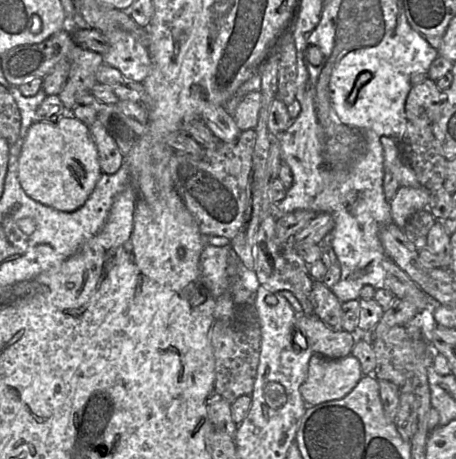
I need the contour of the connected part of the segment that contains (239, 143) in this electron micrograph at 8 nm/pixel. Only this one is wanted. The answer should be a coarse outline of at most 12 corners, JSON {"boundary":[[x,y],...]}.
{"boundary":[[255,130],[171,157],[203,236],[233,240],[248,203]]}

